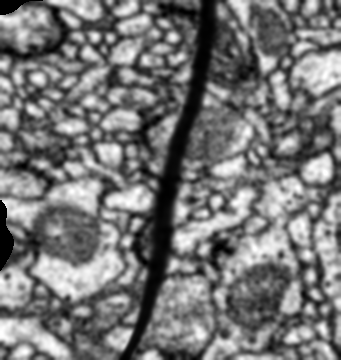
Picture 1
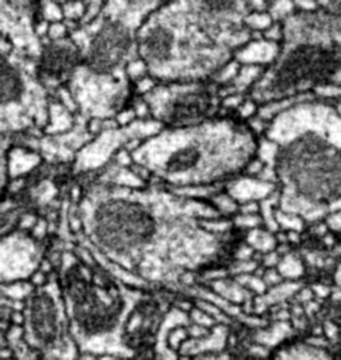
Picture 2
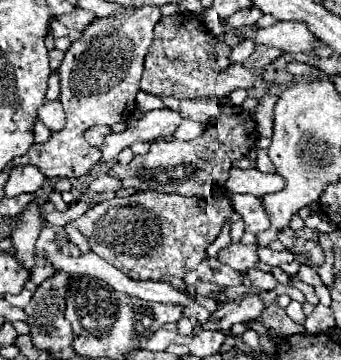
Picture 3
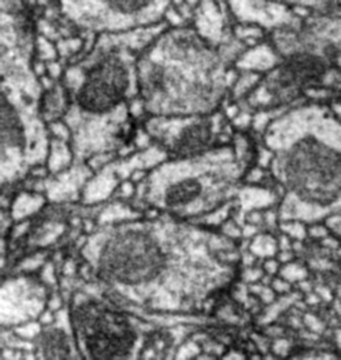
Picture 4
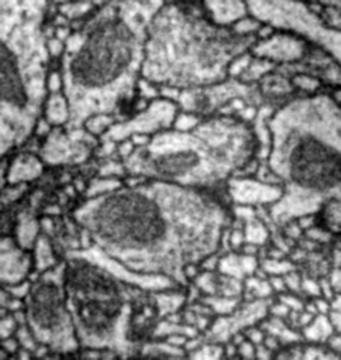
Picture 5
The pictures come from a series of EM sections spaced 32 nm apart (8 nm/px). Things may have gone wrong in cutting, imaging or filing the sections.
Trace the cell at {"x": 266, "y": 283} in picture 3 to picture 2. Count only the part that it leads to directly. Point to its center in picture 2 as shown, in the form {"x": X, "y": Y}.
{"x": 252, "y": 282}

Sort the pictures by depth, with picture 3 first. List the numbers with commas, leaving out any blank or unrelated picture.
3, 5, 1, 4, 2

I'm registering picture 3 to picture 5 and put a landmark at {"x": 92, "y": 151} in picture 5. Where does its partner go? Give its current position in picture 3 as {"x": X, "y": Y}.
{"x": 91, "y": 161}

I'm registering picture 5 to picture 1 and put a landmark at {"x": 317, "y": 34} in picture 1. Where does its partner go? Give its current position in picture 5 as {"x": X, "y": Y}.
{"x": 2, "y": 301}

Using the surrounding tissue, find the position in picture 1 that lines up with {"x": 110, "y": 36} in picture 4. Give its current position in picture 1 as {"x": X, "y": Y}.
{"x": 252, "y": 348}

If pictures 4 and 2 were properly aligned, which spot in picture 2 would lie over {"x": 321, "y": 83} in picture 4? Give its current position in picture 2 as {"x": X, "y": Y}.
{"x": 326, "y": 79}

